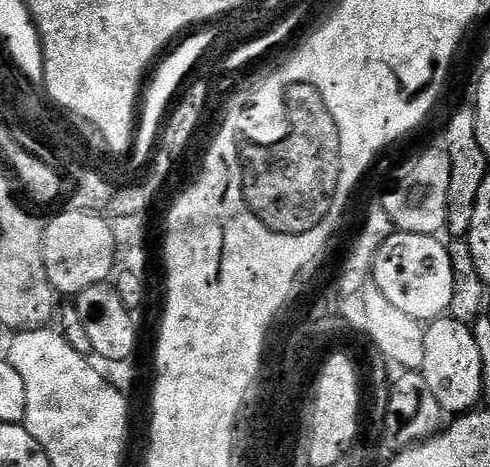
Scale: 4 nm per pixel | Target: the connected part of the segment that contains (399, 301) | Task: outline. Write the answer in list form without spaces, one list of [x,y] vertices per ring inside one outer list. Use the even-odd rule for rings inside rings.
[[[394,231],[375,255],[372,284],[377,285],[392,306],[422,323],[448,314],[451,291],[455,287],[449,246],[441,239],[431,233]]]

